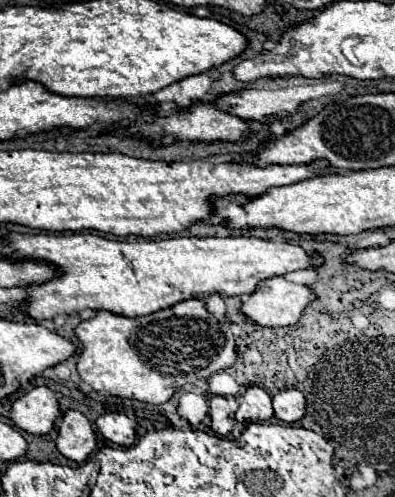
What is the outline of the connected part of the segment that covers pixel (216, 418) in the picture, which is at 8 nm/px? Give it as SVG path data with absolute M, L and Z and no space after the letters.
M211 397L211 429L217 435L227 435L235 423L235 411L239 403L235 397Z

